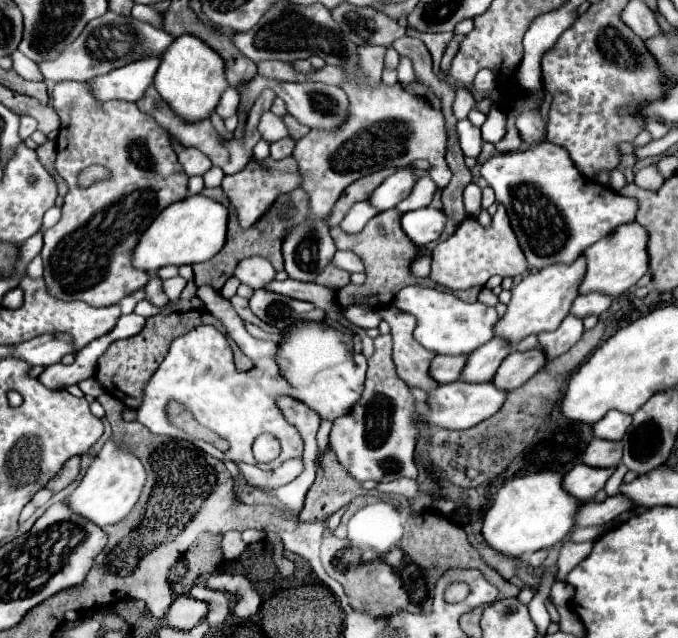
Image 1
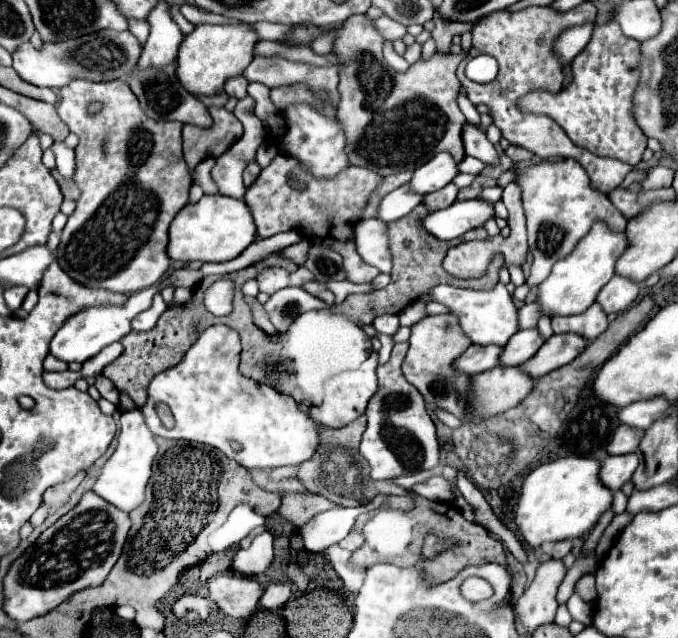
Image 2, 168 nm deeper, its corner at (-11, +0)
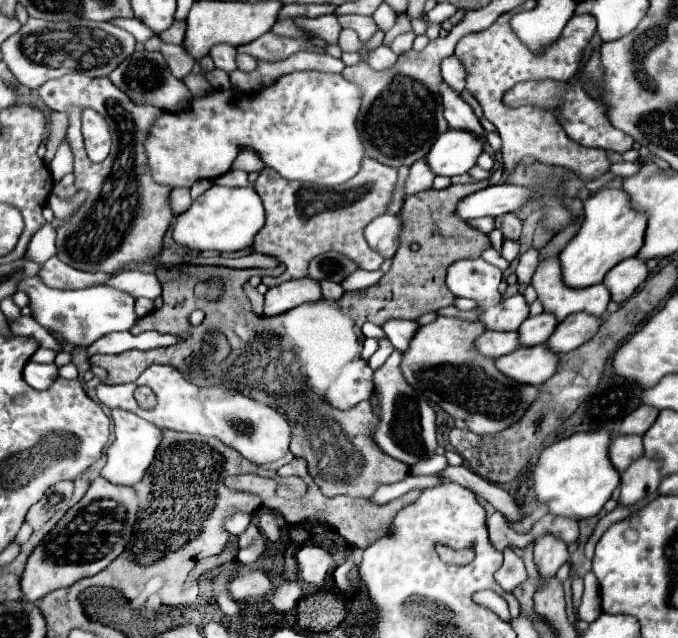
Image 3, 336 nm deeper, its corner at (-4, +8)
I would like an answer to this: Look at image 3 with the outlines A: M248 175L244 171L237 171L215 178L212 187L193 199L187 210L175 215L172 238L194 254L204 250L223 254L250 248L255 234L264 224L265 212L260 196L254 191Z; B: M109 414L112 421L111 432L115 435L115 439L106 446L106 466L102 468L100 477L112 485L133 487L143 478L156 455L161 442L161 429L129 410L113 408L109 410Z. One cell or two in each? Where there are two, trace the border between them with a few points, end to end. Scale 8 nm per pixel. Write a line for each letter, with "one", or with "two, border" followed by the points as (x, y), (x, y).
A: two, border (214, 183), (224, 186), (250, 185)
B: one

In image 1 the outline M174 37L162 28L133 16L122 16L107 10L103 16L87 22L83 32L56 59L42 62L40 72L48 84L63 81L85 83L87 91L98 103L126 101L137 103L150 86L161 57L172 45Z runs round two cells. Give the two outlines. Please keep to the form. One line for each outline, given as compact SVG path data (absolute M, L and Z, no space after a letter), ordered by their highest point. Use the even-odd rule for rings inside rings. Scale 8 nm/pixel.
M107 10L103 16L96 17L87 22L83 32L64 51L57 55L56 59L42 62L39 65L40 72L48 84L52 85L63 81L86 81L107 74L111 70L122 68L138 59L149 55L162 57L168 47L172 45L174 37L162 28L156 28L148 22L137 20L133 16L122 16Z
M149 55L146 58L122 68L101 74L85 82L87 91L98 103L126 101L137 103L150 86L160 65L161 57Z

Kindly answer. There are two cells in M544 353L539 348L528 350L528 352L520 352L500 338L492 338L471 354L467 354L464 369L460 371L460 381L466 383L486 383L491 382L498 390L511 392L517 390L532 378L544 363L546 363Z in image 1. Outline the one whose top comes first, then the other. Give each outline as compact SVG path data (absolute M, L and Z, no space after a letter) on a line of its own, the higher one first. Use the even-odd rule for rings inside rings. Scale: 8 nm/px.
M492 338L471 354L467 354L464 369L460 371L460 381L466 383L491 382L502 360L514 348L500 338Z
M539 348L528 350L528 352L513 350L500 363L491 380L492 384L496 389L506 393L517 390L532 378L546 361L544 353Z

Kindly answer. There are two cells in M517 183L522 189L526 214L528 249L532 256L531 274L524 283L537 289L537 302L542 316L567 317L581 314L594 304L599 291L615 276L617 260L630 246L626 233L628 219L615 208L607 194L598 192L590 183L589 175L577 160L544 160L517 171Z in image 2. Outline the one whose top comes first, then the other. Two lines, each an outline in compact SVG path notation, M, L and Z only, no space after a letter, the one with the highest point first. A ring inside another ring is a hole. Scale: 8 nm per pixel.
M572 158L544 160L539 162L539 164L530 165L521 171L517 171L515 180L520 185L520 189L522 189L522 201L528 233L528 249L529 253L533 254L533 264L530 268L531 274L524 282L527 286L536 289L539 284L542 284L552 271L553 265L573 252L578 242L589 233L594 222L603 221L613 230L626 231L628 219L625 219L623 214L615 208L607 194L598 192L591 186L589 175L587 175L587 172L577 160Z
M603 221L592 224L589 233L575 246L569 256L558 260L553 265L549 276L539 284L537 302L542 309L542 316L567 317L581 314L594 304L599 291L615 276L615 265L630 246L626 231L616 231Z

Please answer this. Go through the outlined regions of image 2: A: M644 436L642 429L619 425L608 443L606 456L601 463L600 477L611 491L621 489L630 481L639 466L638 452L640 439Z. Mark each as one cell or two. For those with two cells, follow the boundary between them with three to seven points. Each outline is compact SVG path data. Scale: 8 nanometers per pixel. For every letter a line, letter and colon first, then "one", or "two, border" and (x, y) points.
A: two, border (635, 453), (621, 454), (608, 455)

